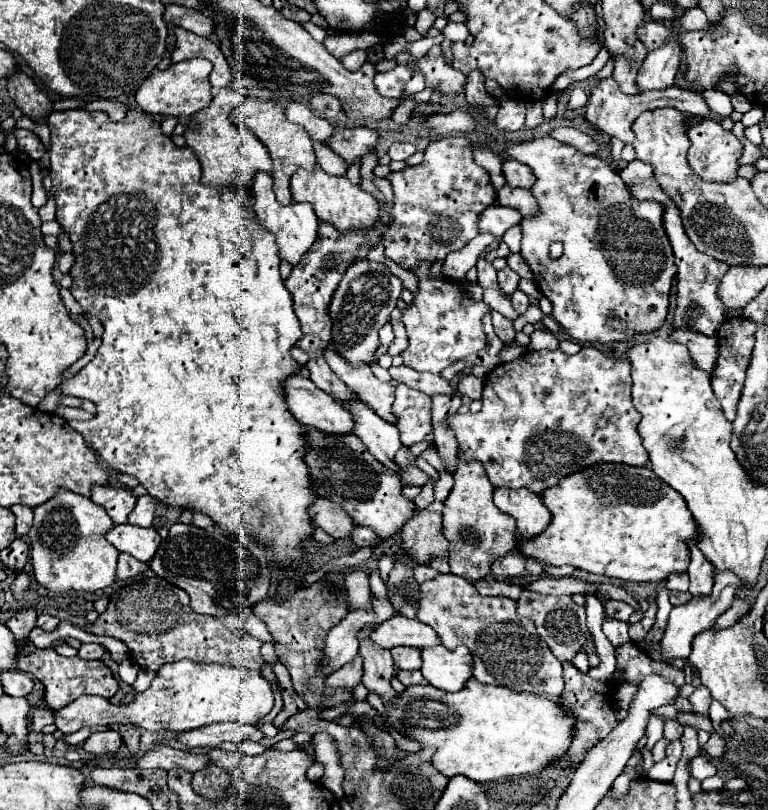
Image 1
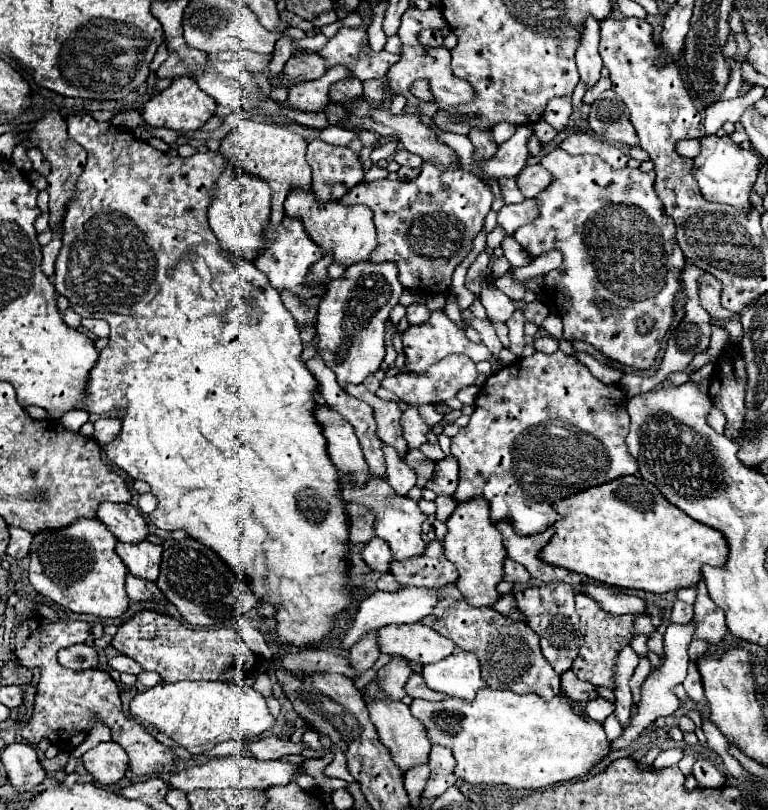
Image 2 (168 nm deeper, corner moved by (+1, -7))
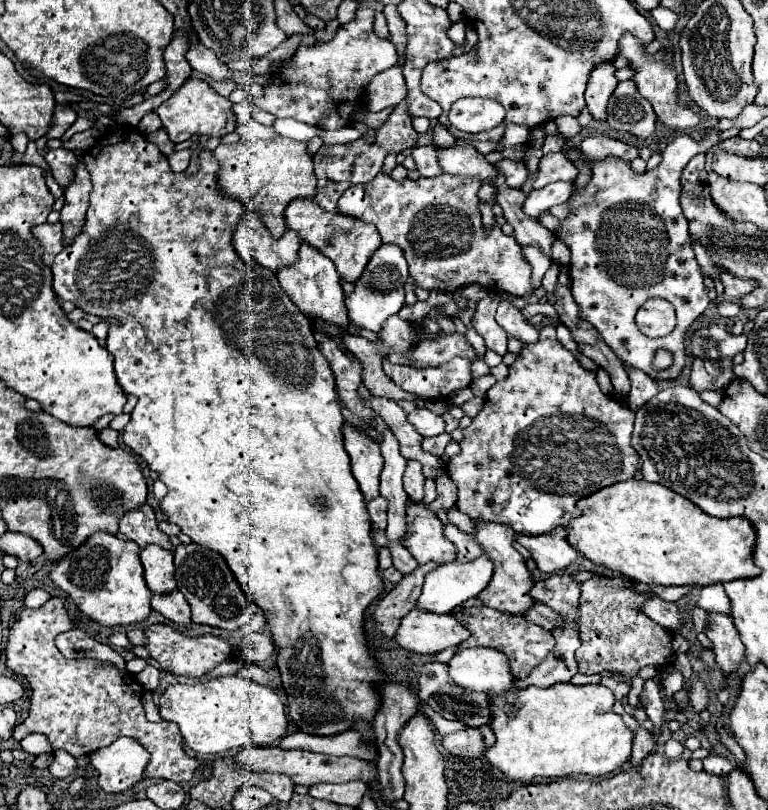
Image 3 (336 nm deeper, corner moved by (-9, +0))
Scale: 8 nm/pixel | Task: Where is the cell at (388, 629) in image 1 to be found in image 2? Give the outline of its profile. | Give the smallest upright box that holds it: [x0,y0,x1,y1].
[378,623,454,665]

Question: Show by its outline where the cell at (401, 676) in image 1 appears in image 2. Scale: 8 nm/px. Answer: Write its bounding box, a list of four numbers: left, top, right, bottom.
[406,673,446,701]

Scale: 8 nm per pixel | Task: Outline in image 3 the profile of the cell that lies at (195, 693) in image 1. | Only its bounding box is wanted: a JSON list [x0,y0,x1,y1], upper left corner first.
[158,674,288,754]

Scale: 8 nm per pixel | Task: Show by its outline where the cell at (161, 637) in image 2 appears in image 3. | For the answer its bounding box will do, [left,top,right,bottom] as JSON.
[144,624,236,678]

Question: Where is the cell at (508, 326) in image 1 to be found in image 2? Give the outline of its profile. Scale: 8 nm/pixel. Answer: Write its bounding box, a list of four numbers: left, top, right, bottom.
[470,319,502,355]

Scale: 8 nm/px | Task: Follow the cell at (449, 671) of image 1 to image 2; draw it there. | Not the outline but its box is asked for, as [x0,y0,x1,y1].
[422,653,486,699]

